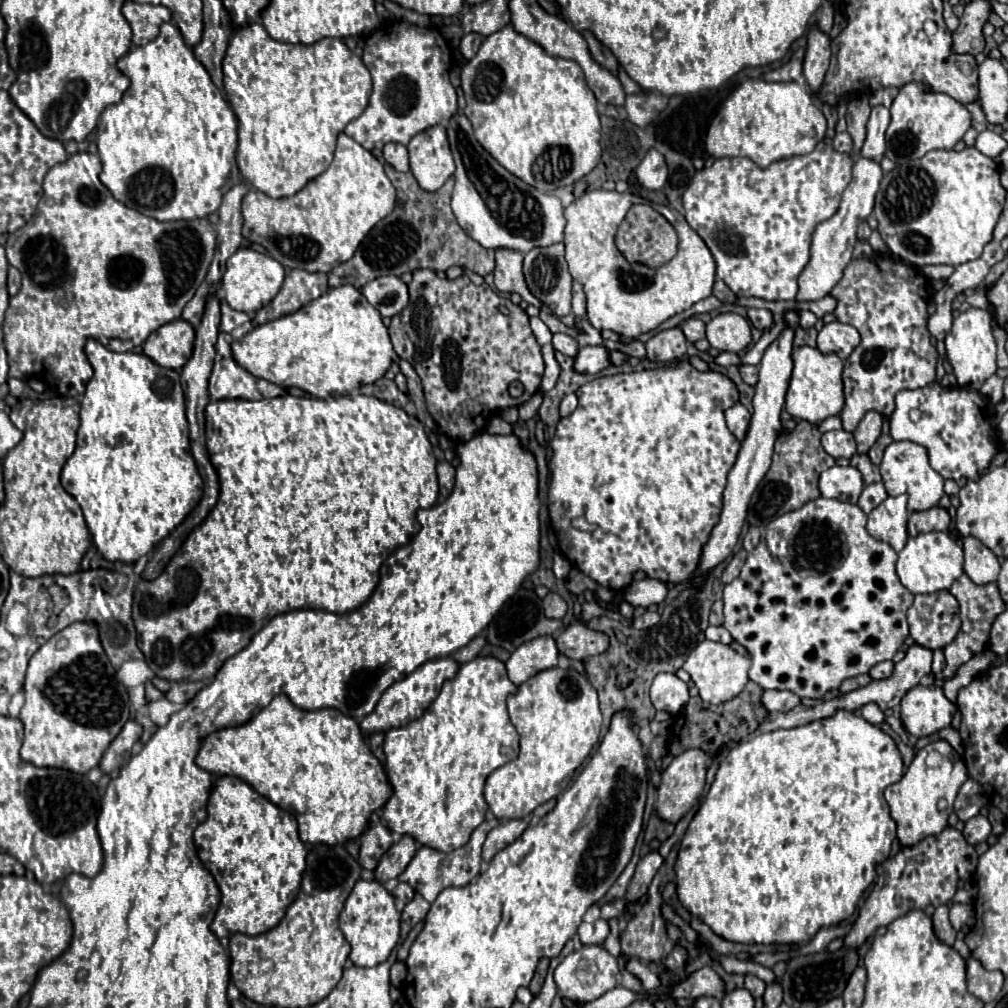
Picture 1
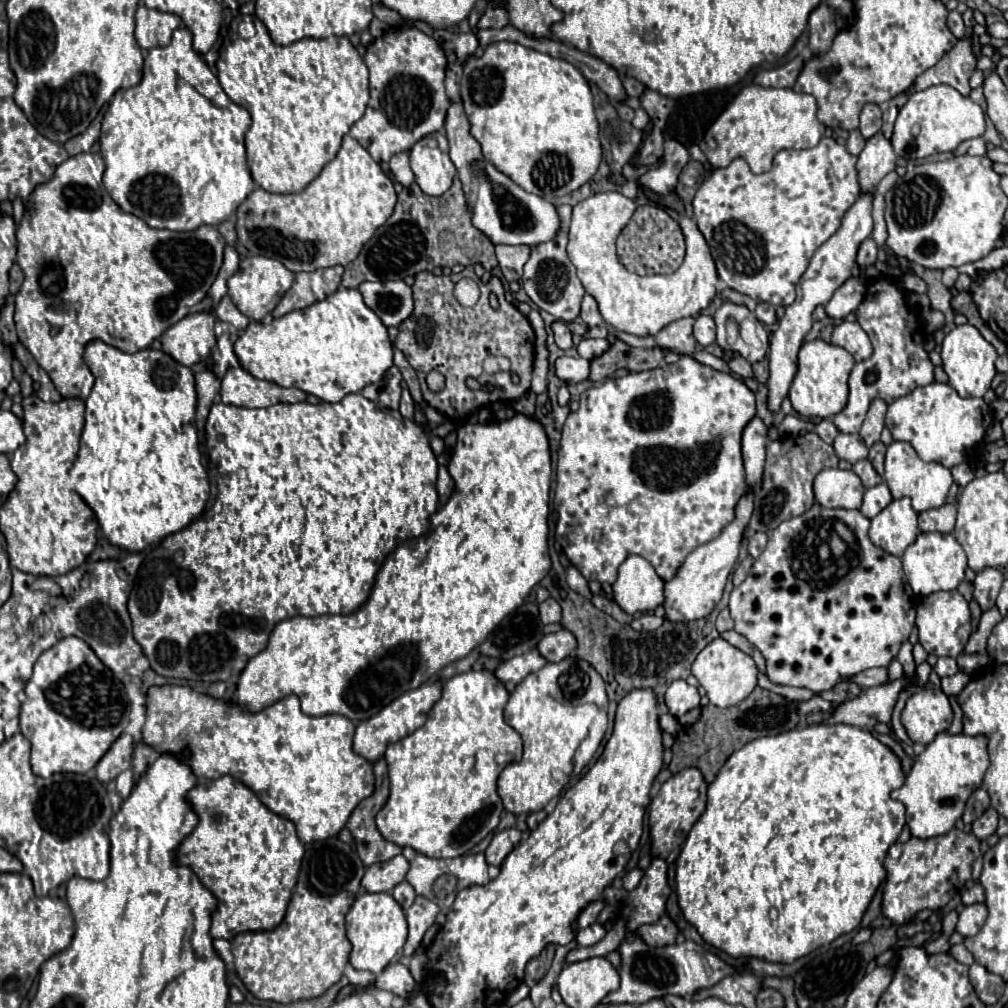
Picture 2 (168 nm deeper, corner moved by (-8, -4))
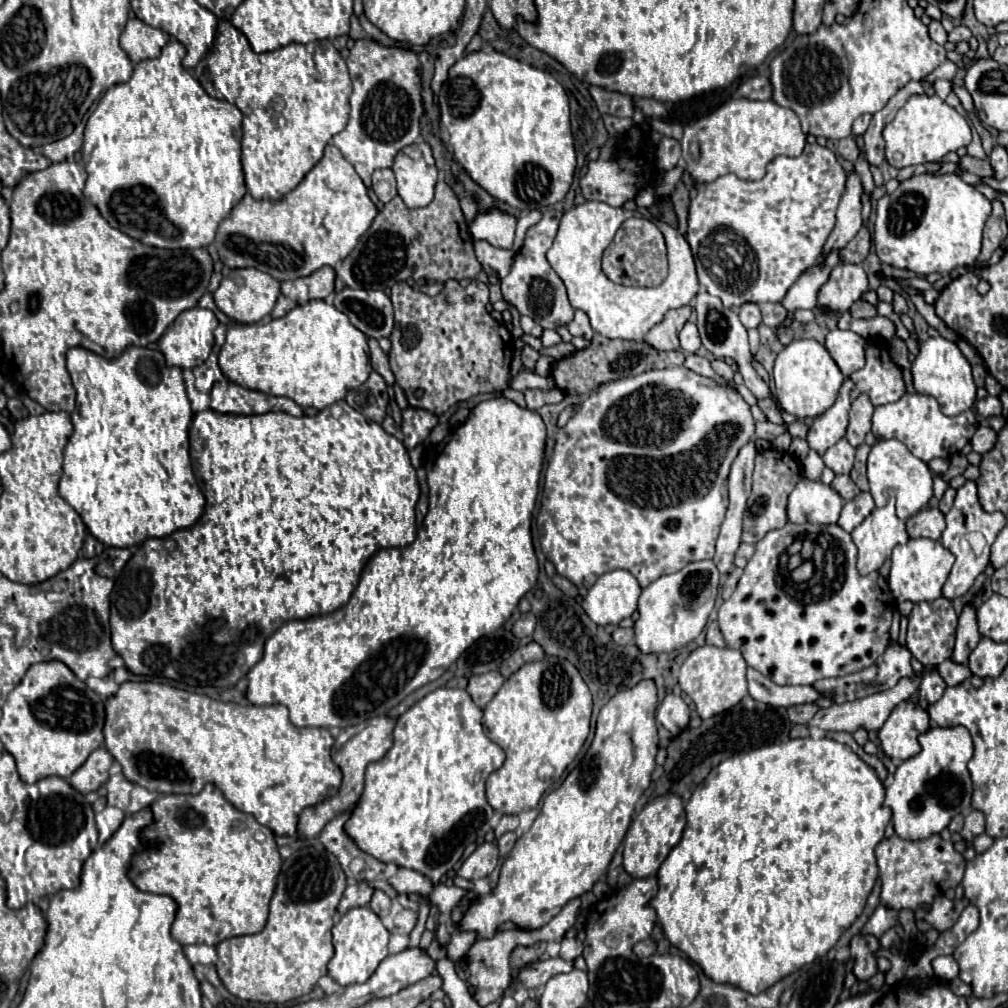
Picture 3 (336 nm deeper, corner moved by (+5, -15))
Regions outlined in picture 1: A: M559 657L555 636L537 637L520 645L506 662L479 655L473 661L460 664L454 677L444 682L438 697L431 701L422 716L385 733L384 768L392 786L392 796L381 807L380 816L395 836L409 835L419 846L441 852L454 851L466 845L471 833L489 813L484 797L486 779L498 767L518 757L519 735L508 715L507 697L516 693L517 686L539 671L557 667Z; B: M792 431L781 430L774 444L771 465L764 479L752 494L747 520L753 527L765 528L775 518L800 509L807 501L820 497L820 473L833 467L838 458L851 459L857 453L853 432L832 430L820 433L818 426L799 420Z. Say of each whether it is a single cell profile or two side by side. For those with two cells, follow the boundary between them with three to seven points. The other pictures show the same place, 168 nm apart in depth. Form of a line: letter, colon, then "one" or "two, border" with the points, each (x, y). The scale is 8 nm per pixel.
A: two, border (505, 662), (504, 666), (507, 677), (516, 686)
B: two, border (823, 434), (820, 437), (820, 444), (834, 460)

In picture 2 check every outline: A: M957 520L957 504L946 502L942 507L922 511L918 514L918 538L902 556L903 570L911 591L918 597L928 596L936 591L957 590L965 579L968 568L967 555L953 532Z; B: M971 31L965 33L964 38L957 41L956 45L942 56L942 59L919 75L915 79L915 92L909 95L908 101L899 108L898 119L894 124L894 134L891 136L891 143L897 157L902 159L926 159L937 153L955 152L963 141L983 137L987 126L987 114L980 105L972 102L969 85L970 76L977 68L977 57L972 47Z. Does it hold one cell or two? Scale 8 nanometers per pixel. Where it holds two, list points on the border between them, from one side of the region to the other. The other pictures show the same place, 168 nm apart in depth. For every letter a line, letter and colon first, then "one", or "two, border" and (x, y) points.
A: two, border (919, 532), (937, 531), (952, 533)
B: two, border (915, 91), (935, 84), (949, 84), (968, 97)

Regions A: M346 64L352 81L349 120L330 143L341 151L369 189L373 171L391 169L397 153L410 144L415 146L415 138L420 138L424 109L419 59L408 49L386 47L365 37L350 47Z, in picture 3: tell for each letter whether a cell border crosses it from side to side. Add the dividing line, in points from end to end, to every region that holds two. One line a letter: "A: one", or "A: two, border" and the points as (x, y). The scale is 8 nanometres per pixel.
A: one

